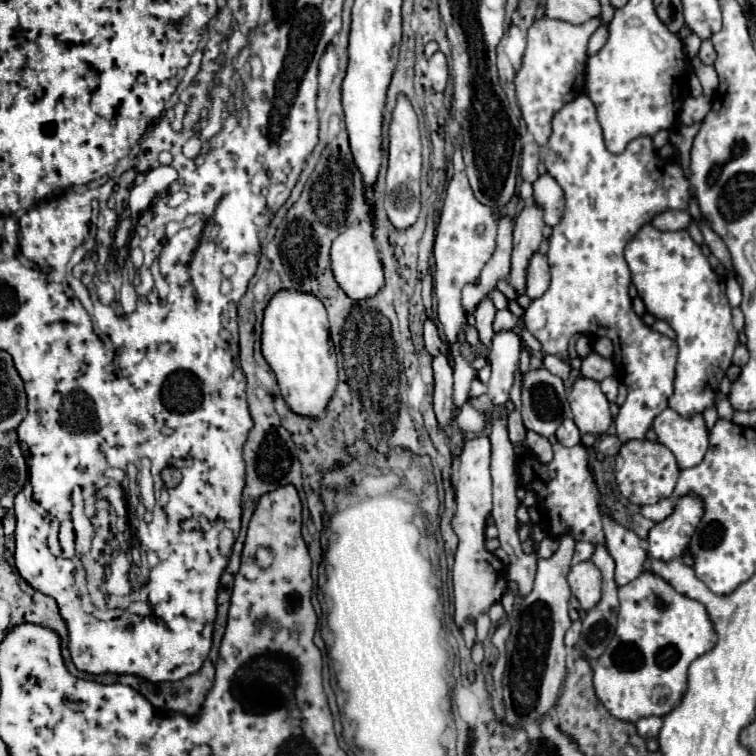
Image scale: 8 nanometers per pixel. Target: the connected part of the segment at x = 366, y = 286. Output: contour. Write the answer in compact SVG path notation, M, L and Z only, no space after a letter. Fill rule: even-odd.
M350 226L332 242L330 266L332 266L332 274L338 282L338 286L356 302L376 296L376 292L382 288L384 276L382 276L382 264L378 258L378 246L376 246L376 240L372 238L372 234L364 228L354 230L354 226Z

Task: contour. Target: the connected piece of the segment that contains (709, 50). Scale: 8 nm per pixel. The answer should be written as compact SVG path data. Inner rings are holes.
M704 40L704 42L702 42L700 52L698 52L698 58L700 58L702 64L714 64L714 60L716 60L716 50L714 50L714 46L712 46L710 40Z

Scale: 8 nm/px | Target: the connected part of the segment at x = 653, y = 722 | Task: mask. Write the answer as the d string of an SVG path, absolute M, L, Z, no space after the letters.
M648 716L648 718L642 718L636 722L636 728L638 728L638 734L642 738L656 738L660 728L662 728L662 718L660 716Z

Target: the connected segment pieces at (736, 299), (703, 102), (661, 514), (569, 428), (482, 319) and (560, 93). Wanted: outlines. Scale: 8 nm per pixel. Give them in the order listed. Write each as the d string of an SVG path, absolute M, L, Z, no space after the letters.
M728 278L726 284L728 284L728 300L730 300L730 306L738 306L743 297L740 284L736 282L736 278Z
M688 96L682 104L682 110L680 110L680 122L686 124L686 126L702 122L702 118L708 114L708 110L710 110L710 98L706 98L706 96L698 96L698 98Z
M666 498L666 500L660 500L652 506L642 506L640 512L644 518L648 518L652 522L662 522L664 518L668 518L672 514L672 510L674 510L674 500Z
M566 418L566 420L558 426L558 430L556 430L556 438L558 438L558 442L560 442L562 446L576 446L582 436L580 436L580 430L576 428L574 420Z
M486 298L478 304L476 312L474 312L474 318L476 318L476 328L478 328L478 336L480 336L480 342L484 346L490 346L492 336L494 336L494 330L492 330L492 322L494 322L494 314L496 314L496 308L494 304Z
M542 18L528 30L528 48L522 60L522 68L514 78L518 90L518 104L522 108L522 118L540 146L546 146L552 134L552 118L564 104L572 102L584 90L584 70L586 70L586 48L590 34L600 26L600 18L592 18L584 24L568 24L562 20Z

